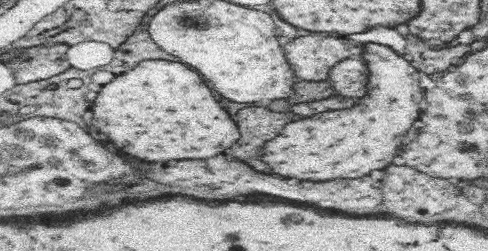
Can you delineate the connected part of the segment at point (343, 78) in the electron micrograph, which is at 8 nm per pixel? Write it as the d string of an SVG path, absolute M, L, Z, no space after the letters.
M342 60L330 70L332 88L348 98L366 94L366 66L360 60Z

